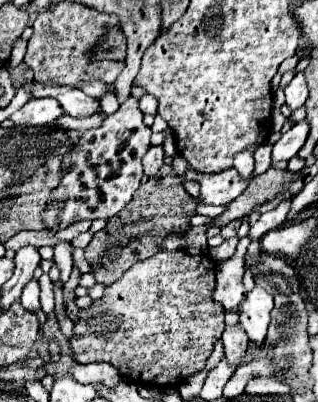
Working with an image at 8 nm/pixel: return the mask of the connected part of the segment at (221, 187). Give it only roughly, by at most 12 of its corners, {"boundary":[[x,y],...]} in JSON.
{"boundary":[[234,168],[185,177],[200,182],[200,200],[228,204],[248,186]]}

